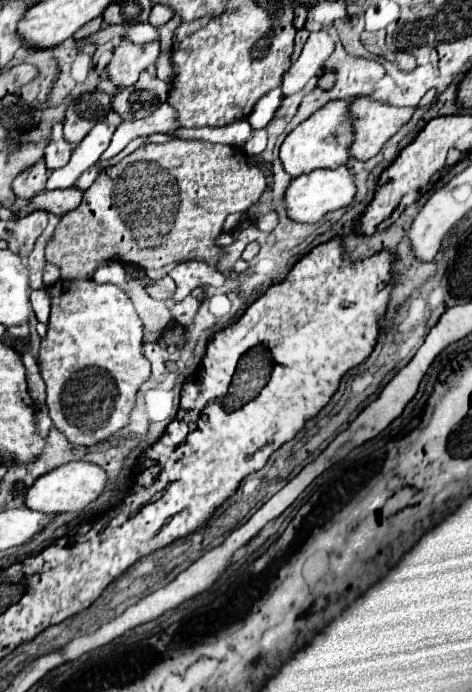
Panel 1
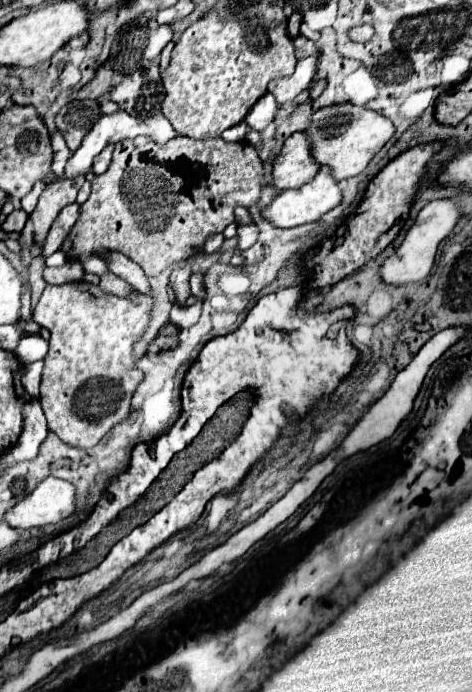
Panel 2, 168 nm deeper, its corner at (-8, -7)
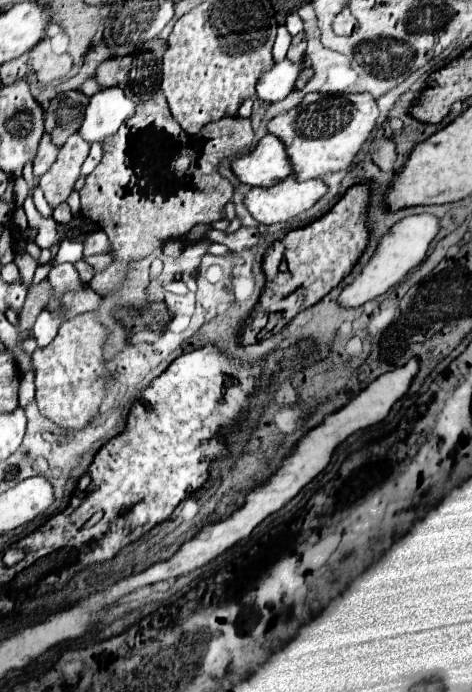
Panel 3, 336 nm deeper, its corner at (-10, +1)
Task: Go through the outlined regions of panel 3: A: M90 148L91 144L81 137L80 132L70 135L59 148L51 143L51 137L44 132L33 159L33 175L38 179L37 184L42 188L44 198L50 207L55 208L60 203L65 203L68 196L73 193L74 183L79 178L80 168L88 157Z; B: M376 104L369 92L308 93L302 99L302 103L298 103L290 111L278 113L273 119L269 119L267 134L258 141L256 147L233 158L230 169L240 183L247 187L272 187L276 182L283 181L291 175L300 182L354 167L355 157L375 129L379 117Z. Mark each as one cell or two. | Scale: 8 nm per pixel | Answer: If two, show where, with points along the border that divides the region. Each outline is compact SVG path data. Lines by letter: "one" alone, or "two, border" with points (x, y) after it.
A: two, border (59, 148), (53, 162), (38, 179)
B: two, border (267, 134), (272, 134), (282, 143), (292, 174)

